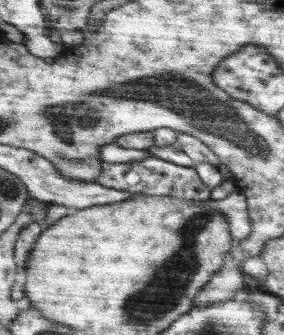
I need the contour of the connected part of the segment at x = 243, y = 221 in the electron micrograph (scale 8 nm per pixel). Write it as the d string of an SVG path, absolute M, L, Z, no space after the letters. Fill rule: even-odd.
M238 190L233 191L222 200L208 199L202 203L209 209L219 211L227 218L227 226L230 226L230 233L243 240L252 233L252 224L249 220L249 206L247 198Z

